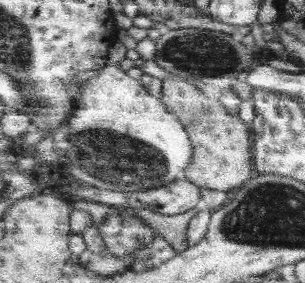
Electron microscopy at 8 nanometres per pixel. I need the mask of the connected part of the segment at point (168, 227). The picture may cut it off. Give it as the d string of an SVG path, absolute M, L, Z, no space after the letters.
M204 204L180 215L166 215L152 210L125 207L135 212L136 215L150 224L177 250L186 251L191 245L188 241L188 230L192 219L204 209Z

